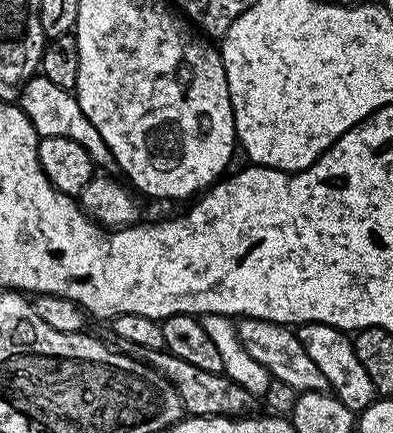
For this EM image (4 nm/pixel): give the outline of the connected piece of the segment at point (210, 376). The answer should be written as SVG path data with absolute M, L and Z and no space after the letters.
M118 341L118 351L124 352L135 360L141 360L153 370L157 370L177 390L177 394L183 403L183 411L187 416L233 416L241 417L248 415L251 408L257 404L256 397L245 390L233 378L229 378L223 372L210 372L200 370L197 366L189 366L189 362L181 362L181 358L172 356L163 348L157 350L145 350L145 346L133 346L133 342Z

